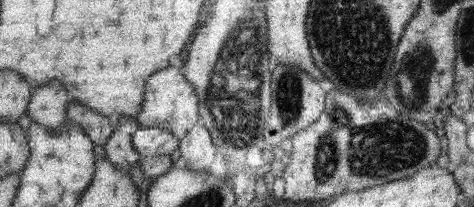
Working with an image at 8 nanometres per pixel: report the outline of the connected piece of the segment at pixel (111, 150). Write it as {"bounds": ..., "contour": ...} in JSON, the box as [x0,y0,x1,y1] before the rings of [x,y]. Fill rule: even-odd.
{"bounds":[104,117,140,172],"contour":[[[124,117],[118,119],[118,129],[111,134],[108,143],[104,146],[106,157],[122,171],[128,172],[132,165],[140,159],[138,151],[134,149],[130,136],[139,129],[135,117]]]}

